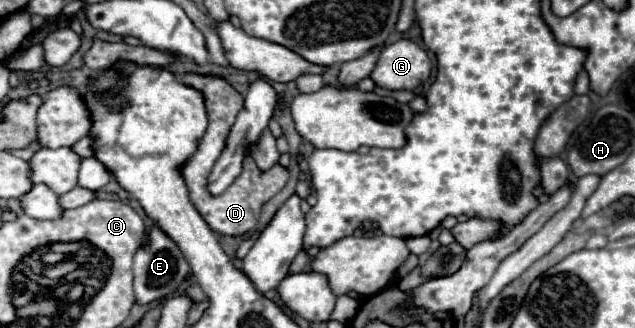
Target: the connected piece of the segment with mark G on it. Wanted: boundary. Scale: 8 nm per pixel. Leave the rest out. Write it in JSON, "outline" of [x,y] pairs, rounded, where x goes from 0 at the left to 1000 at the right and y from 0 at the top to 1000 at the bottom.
{"outline":[[[625,122],[622,134],[606,140],[600,152],[591,213],[584,220],[584,238],[591,244],[591,256],[609,274],[654,274],[660,256],[672,250],[676,232],[679,232],[679,183],[672,159],[647,122]]]}

